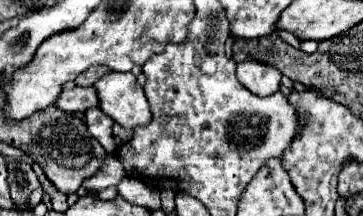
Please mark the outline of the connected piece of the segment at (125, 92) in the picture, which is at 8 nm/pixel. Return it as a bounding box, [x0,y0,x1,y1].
[95,72,151,130]

